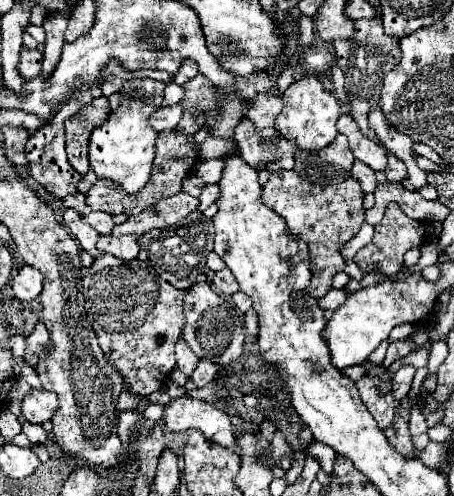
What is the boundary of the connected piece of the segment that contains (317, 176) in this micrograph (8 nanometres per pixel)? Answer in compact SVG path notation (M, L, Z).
M338 134L336 140L318 150L318 152L296 152L296 172L306 182L314 182L318 186L338 184L350 178L350 170L354 164L354 156L348 148L348 140Z

